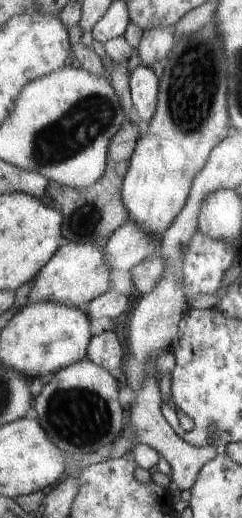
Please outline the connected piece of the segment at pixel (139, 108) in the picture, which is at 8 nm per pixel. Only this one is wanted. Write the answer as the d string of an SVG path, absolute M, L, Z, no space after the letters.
M134 63L128 82L130 101L140 120L149 124L156 107L159 79L152 68Z

